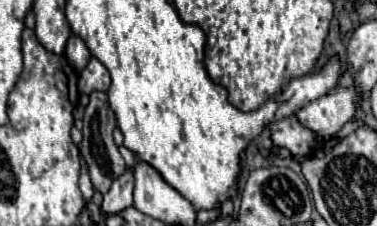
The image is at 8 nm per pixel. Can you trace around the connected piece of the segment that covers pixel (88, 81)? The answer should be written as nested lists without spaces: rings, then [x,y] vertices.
[[[92,57],[88,61],[88,65],[84,67],[84,71],[80,73],[78,87],[80,87],[82,93],[108,91],[108,87],[110,87],[110,73],[108,73],[108,69],[96,57]]]

